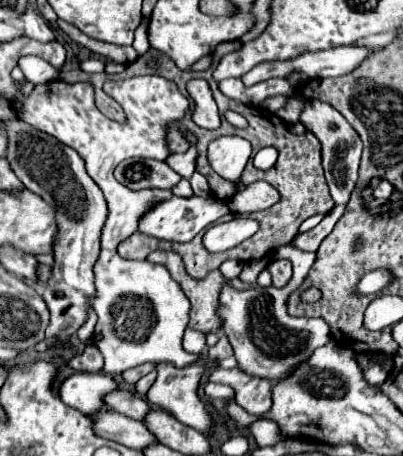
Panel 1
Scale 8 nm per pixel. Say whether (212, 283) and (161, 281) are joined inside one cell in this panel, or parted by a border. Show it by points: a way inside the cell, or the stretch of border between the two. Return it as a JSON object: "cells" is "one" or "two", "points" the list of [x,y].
{"cells":"two","points":[[147,259],[153,264],[166,266],[171,278],[174,278],[175,282],[179,283],[181,290],[187,295],[190,302],[188,327]]}

